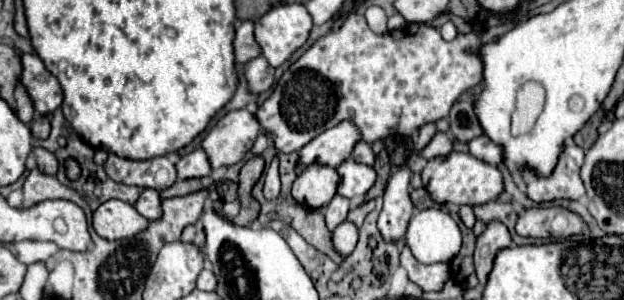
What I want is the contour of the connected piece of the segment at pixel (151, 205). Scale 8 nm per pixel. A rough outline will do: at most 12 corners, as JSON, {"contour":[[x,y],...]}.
{"contour":[[143,188],[135,208],[147,220],[161,216],[159,192]]}

